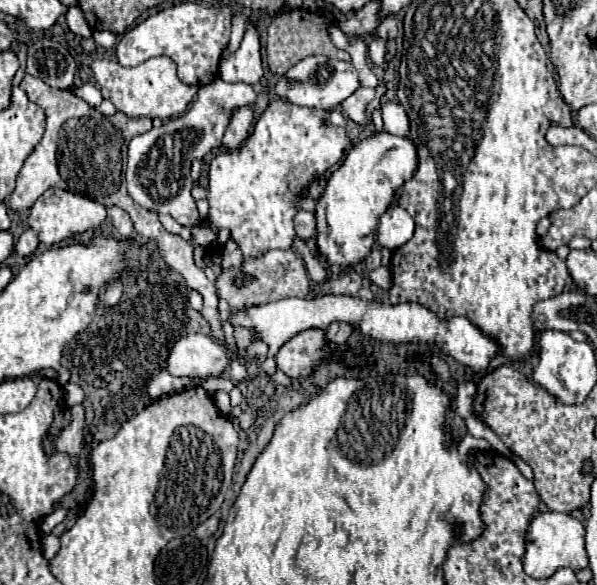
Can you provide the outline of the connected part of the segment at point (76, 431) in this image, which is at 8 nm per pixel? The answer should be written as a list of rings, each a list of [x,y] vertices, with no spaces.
[[[72,406],[70,408],[72,414],[72,422],[62,430],[62,434],[58,436],[58,450],[70,454],[74,458],[74,462],[78,462],[80,450],[82,450],[82,430],[84,430],[84,408],[82,406]]]

